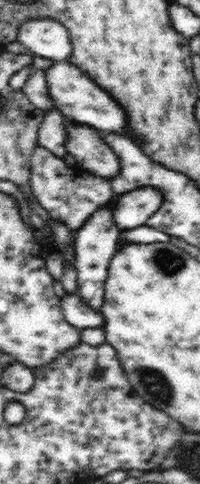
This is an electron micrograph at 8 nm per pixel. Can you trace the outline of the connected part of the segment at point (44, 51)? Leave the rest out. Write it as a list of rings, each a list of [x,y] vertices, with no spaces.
[[[30,18],[18,26],[17,40],[36,56],[67,61],[72,41],[66,26],[56,18]]]

